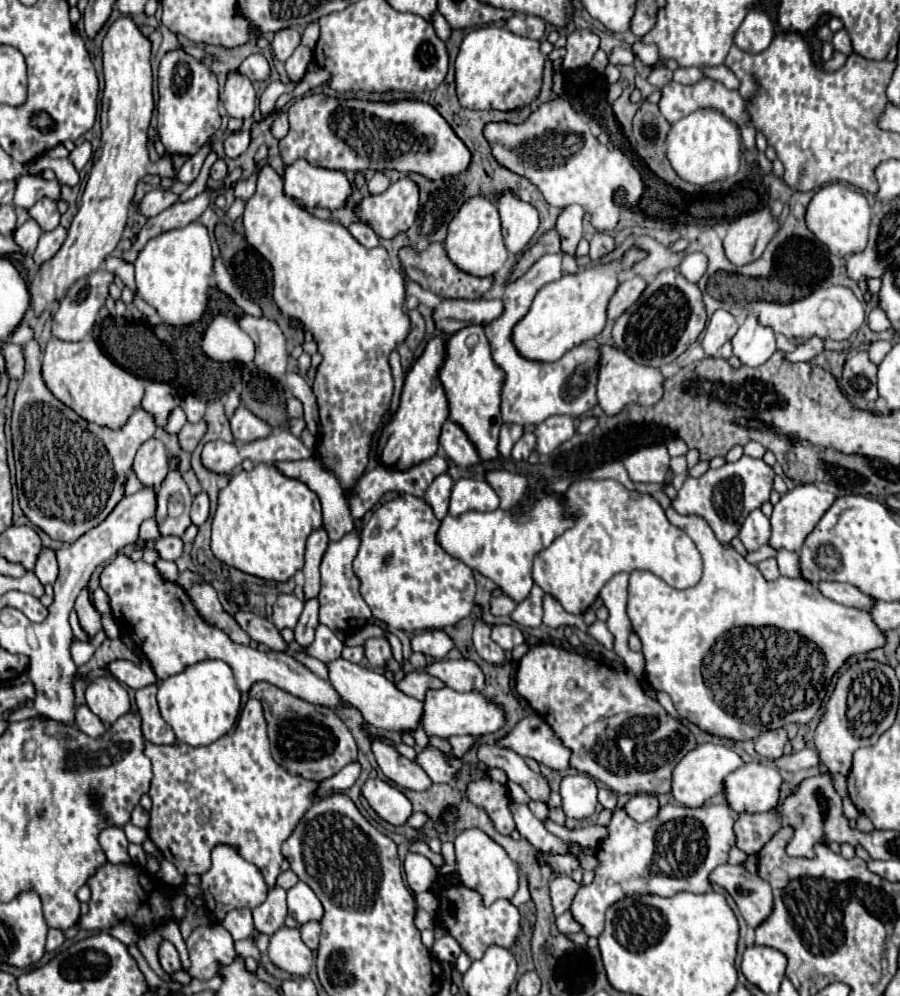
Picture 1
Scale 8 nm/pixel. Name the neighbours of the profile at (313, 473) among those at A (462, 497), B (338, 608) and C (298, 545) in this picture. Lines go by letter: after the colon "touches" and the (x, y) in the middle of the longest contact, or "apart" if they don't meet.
A: apart
B: touches (346, 532)
C: touches (307, 486)

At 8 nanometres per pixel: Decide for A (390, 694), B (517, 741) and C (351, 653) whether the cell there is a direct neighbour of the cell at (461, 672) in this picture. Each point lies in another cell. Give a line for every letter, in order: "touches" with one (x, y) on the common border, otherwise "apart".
A: apart
B: apart
C: apart

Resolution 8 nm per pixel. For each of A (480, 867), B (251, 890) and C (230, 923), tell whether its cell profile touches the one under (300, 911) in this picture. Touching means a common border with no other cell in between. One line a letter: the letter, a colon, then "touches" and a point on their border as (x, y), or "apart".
A: apart
B: apart
C: apart

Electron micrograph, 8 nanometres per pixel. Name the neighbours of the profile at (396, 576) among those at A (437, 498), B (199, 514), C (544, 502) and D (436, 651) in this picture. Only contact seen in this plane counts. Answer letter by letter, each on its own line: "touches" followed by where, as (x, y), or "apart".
A: touches (431, 508)
B: apart
C: touches (448, 552)
D: touches (428, 629)

